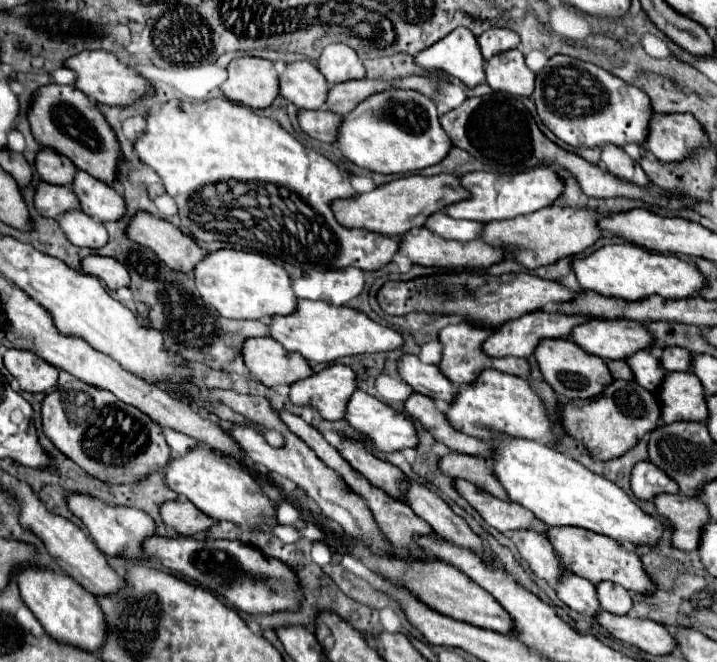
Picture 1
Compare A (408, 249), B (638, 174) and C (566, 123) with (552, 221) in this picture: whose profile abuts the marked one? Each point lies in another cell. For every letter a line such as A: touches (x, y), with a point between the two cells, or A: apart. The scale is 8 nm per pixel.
A: touches (492, 246)
B: apart
C: apart

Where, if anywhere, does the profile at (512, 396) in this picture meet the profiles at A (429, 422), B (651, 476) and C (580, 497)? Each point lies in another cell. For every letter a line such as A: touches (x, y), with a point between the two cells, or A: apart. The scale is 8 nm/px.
A: touches (463, 431)
B: apart
C: touches (523, 438)

